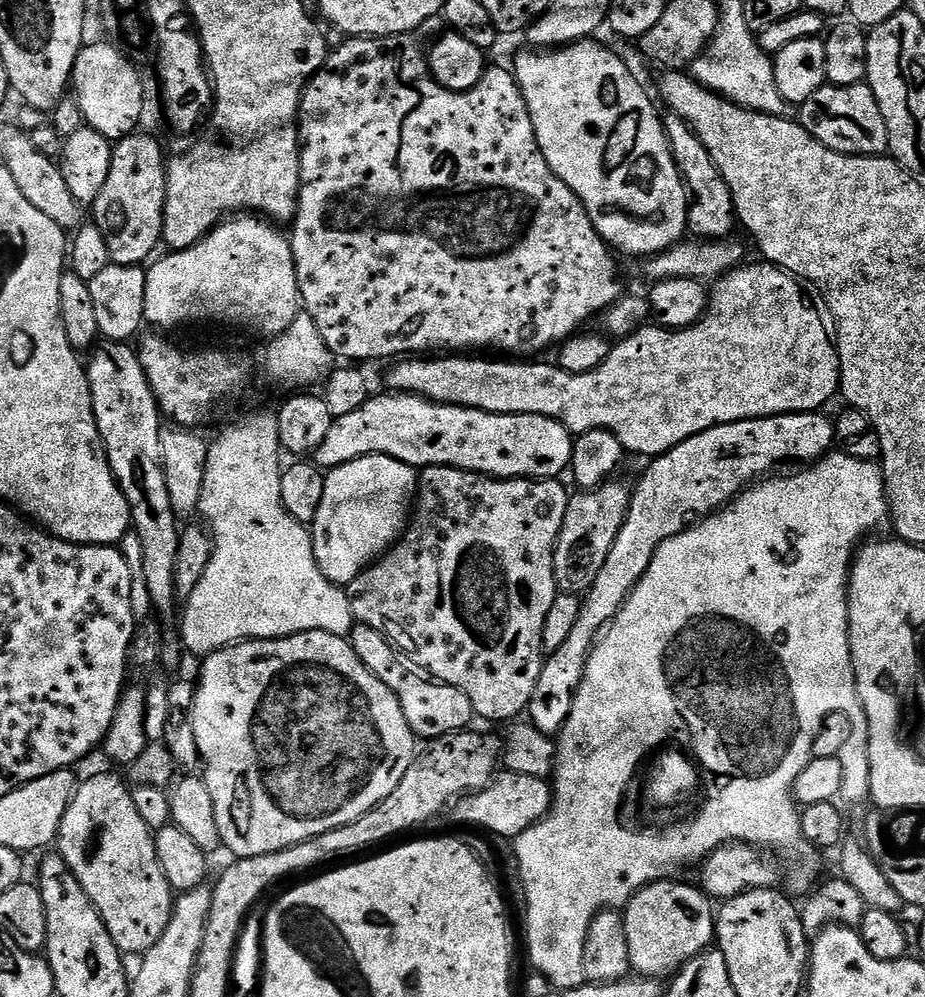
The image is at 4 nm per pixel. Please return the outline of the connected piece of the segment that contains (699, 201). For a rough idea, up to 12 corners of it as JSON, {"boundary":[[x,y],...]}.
{"boundary":[[682,118],[664,133],[688,192],[688,232],[726,240],[738,221],[730,186]]}

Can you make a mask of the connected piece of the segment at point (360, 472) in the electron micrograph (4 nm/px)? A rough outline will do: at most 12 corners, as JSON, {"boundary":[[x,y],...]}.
{"boundary":[[363,456],[324,477],[314,558],[347,586],[410,520],[418,472]]}

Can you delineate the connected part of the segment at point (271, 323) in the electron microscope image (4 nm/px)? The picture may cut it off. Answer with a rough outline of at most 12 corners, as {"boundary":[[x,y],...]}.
{"boundary":[[236,214],[147,269],[156,330],[265,338],[302,311],[291,239]]}

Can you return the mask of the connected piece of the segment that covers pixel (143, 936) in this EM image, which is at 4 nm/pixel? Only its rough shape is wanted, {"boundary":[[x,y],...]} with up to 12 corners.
{"boundary":[[77,787],[58,855],[121,953],[170,926],[174,893],[132,788]]}

